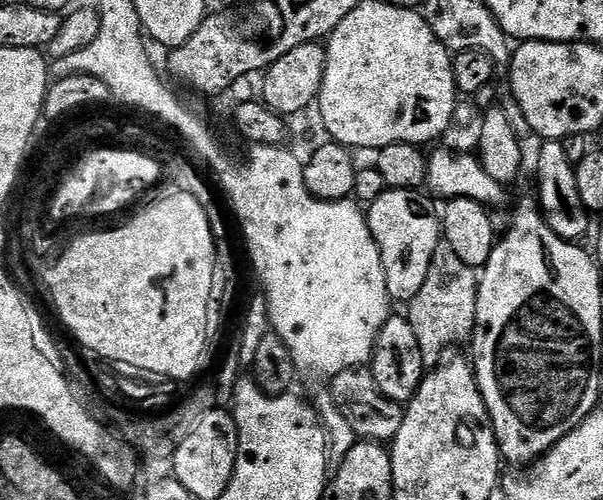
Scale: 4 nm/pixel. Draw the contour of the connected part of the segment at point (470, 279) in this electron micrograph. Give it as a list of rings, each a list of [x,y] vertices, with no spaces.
[[[444,241],[439,243],[432,257],[432,269],[428,269],[428,277],[424,280],[420,293],[416,293],[416,297],[412,297],[408,304],[410,325],[416,333],[427,368],[439,366],[449,347],[454,347],[465,339],[467,342],[473,336],[479,278],[479,272],[475,268],[464,265],[464,261],[456,257],[452,245]]]

